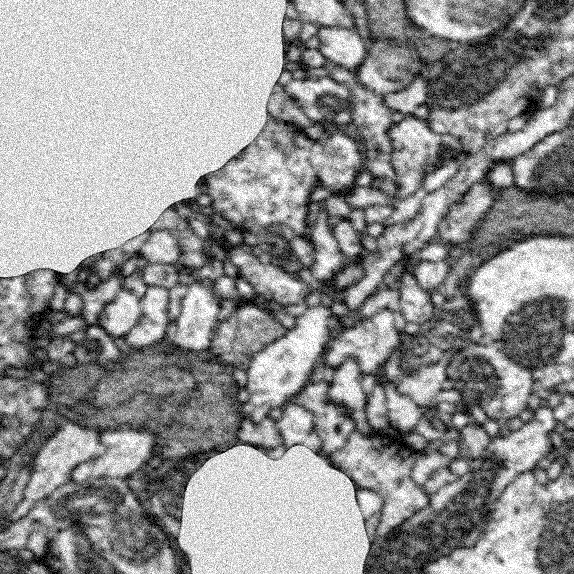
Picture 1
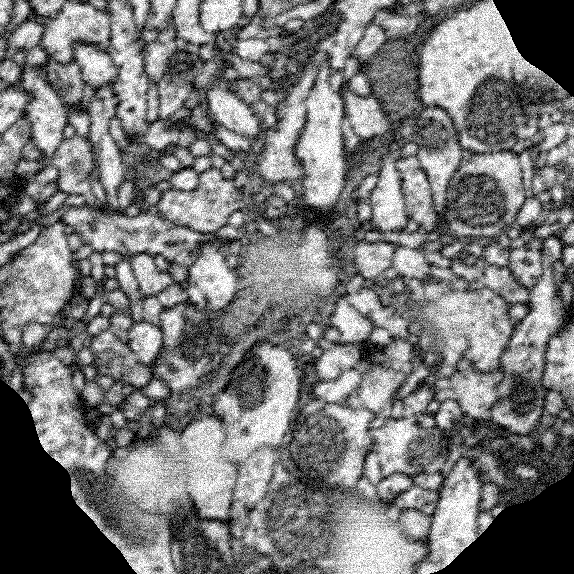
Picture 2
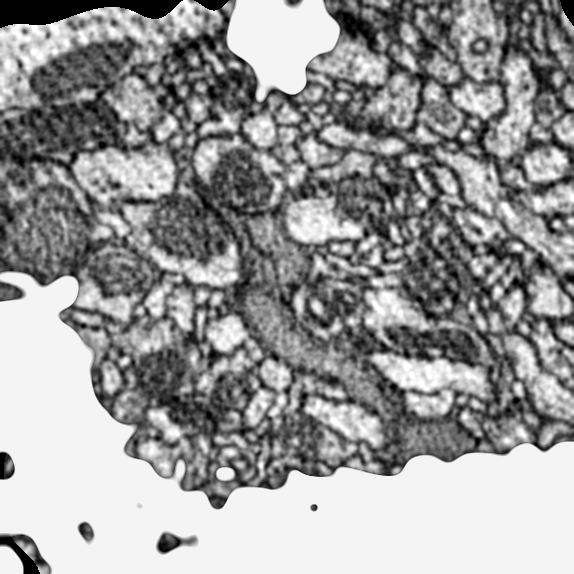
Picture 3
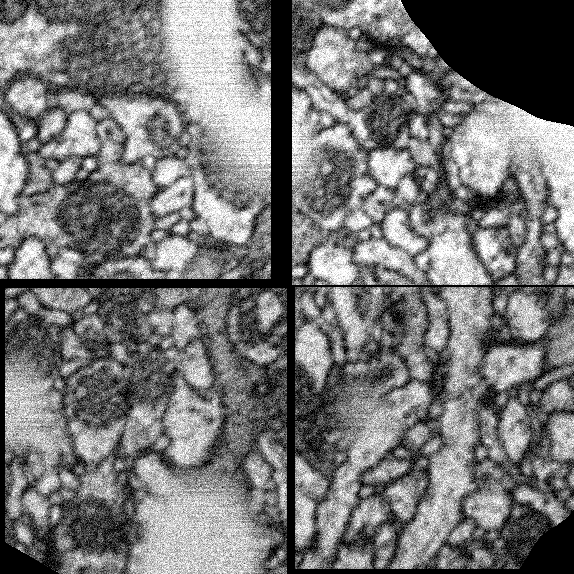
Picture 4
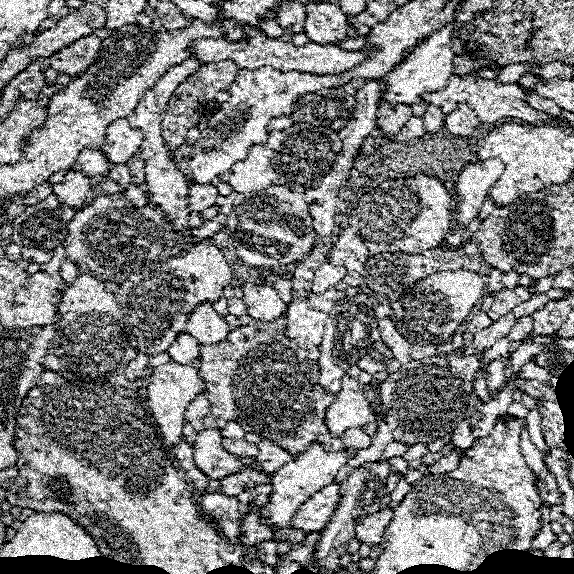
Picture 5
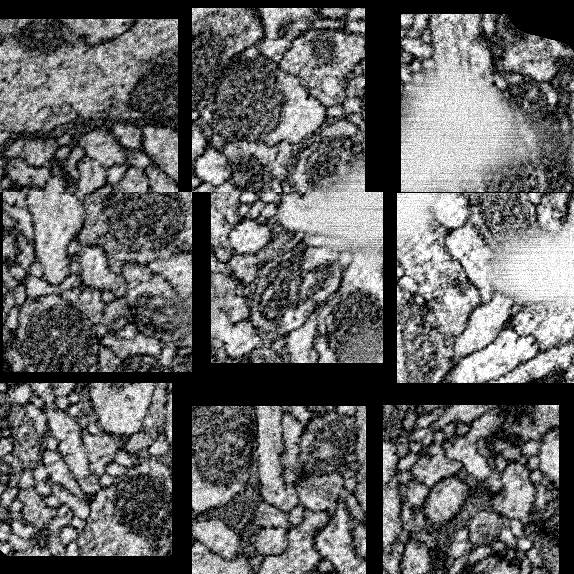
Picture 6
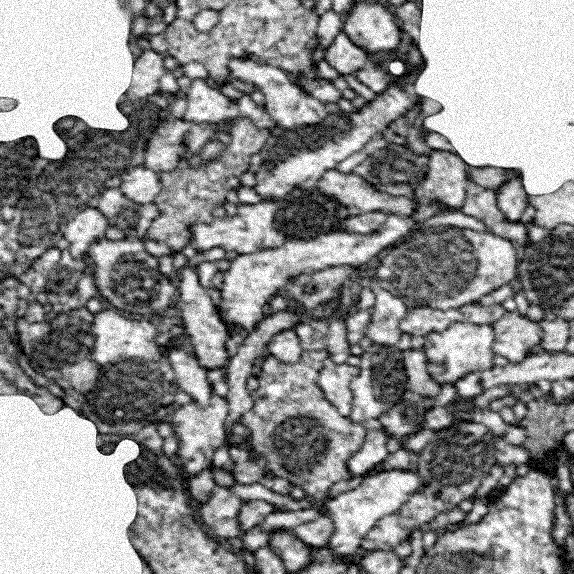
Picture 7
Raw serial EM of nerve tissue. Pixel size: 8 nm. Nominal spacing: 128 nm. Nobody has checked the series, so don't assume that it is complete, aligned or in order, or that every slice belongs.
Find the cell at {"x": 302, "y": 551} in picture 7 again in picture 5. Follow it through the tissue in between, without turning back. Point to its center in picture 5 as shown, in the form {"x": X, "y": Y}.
{"x": 251, "y": 534}

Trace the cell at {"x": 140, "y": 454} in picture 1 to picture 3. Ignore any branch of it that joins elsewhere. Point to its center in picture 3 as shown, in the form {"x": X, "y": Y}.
{"x": 179, "y": 235}

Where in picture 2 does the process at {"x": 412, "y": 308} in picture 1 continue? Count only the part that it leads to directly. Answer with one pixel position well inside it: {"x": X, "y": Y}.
{"x": 415, "y": 188}

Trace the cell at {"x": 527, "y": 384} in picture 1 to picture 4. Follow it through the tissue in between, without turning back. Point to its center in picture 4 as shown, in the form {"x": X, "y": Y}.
{"x": 96, "y": 401}

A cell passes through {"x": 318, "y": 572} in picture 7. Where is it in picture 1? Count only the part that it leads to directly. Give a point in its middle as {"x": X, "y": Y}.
{"x": 458, "y": 516}

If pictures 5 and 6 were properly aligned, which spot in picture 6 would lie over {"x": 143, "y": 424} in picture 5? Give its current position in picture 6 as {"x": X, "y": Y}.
{"x": 154, "y": 111}

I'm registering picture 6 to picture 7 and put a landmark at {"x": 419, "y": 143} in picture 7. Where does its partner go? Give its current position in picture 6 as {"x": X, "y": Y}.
{"x": 334, "y": 494}

